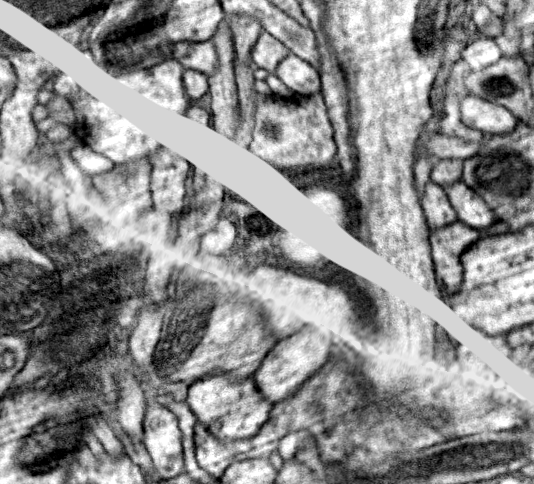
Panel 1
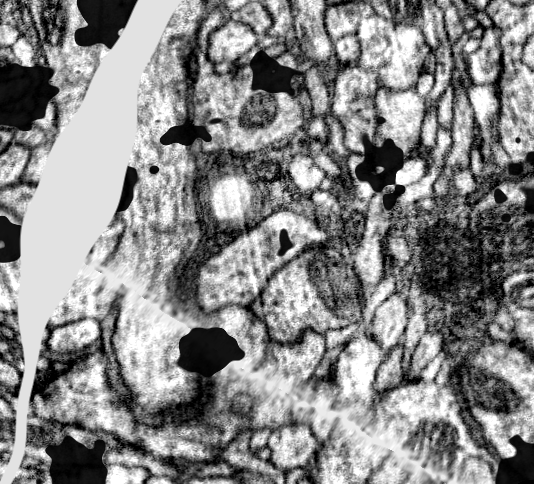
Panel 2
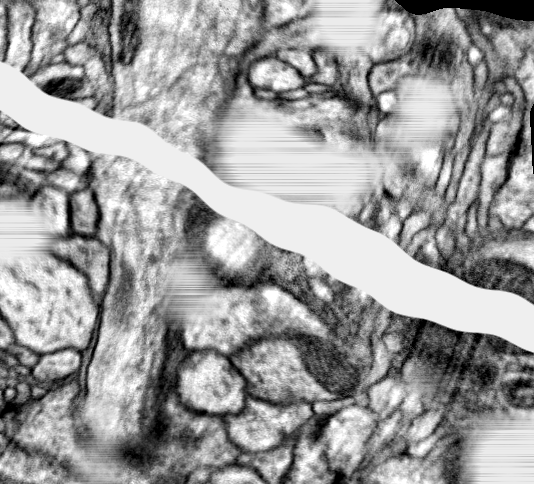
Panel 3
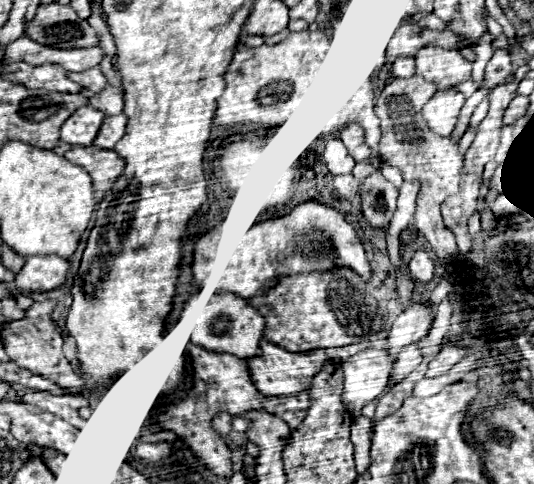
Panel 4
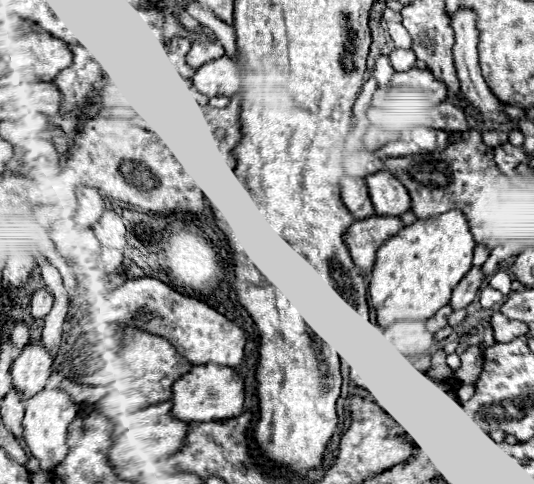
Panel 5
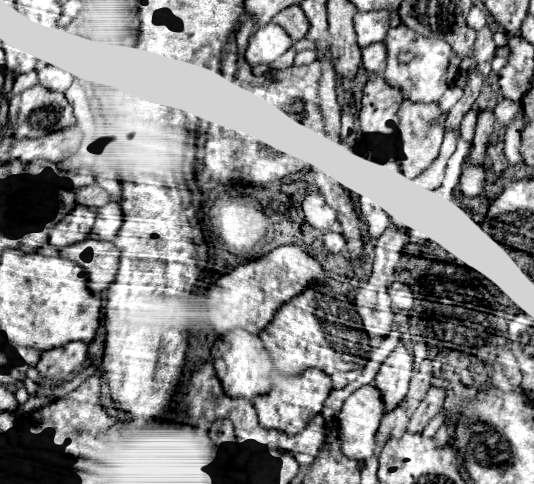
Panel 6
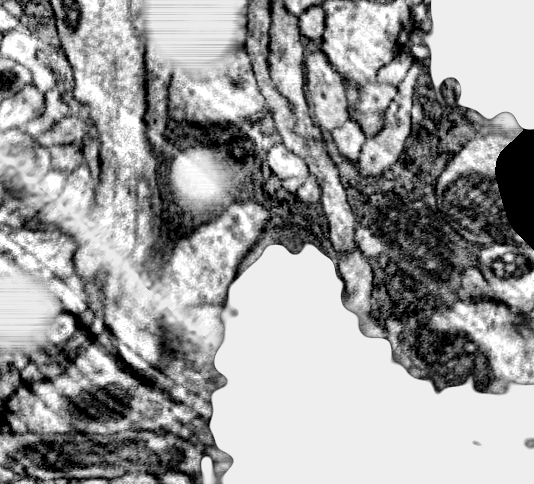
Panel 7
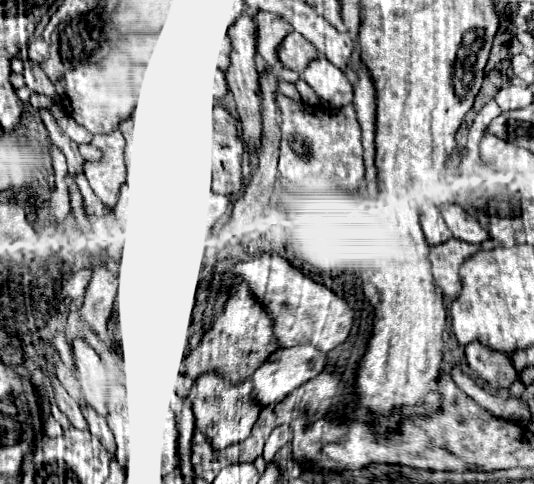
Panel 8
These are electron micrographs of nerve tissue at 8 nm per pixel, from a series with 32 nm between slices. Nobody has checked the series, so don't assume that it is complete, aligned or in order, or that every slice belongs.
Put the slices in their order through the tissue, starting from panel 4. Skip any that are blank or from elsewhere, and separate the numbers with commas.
4, 5, 3, 2, 6, 8, 1, 7

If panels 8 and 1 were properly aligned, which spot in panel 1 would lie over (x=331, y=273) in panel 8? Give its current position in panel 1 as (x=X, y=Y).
(x=315, y=266)

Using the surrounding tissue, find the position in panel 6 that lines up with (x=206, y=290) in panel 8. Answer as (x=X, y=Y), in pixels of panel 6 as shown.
(x=333, y=298)

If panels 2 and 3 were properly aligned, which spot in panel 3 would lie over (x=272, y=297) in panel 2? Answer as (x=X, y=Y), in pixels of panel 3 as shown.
(x=253, y=355)

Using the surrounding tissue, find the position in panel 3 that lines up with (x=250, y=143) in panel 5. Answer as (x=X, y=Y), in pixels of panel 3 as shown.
(x=208, y=123)

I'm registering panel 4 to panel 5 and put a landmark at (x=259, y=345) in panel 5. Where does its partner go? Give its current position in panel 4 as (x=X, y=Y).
(x=176, y=252)

